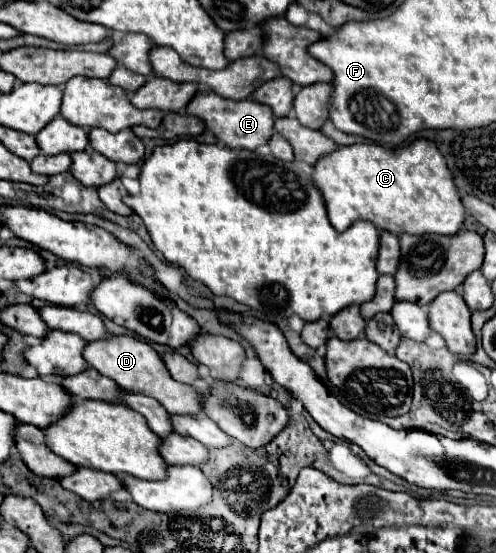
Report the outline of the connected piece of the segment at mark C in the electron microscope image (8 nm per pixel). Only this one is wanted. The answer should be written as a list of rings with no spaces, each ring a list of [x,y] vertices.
[[[415,140],[409,146],[397,146],[397,148],[385,148],[379,144],[353,144],[353,146],[341,146],[329,156],[321,158],[319,164],[313,168],[313,180],[317,188],[321,190],[327,214],[337,232],[345,232],[353,222],[357,220],[369,220],[381,230],[393,232],[393,234],[441,234],[441,236],[455,236],[463,230],[465,222],[465,206],[461,202],[459,190],[455,186],[455,178],[451,170],[447,168],[445,158],[437,150],[437,146],[431,140]]]

